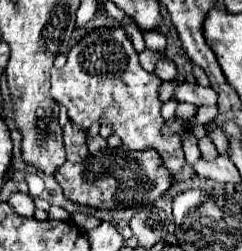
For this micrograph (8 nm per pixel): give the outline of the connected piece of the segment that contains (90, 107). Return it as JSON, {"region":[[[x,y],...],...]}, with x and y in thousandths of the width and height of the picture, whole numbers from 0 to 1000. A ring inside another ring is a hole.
{"region":[[[384,112],[285,199],[277,255],[252,279],[211,271],[211,382],[277,422],[285,470],[326,510],[360,518],[393,478],[459,494],[525,598],[640,590],[674,622],[698,685],[740,693],[764,653],[748,550],[740,534],[707,550],[665,542],[682,478],[657,446],[657,343],[665,319],[583,271],[566,207],[508,112]]]}

